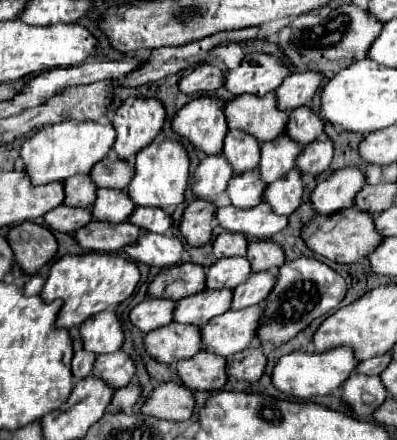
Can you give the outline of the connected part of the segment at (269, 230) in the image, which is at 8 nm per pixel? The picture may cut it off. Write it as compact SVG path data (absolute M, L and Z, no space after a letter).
M264 201L248 211L234 209L232 205L218 207L214 219L224 231L242 233L252 239L270 239L274 233L282 231L288 223L286 221L288 217L278 217Z

